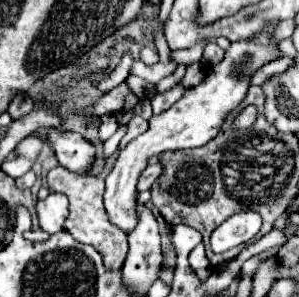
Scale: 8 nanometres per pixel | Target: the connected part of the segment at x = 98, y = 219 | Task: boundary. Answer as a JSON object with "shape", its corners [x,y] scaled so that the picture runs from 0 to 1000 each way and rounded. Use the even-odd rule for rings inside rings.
{"shape":[[[191,559],[164,572],[157,620],[171,646],[211,646],[231,667],[231,727],[217,741],[217,774],[251,808],[278,822],[304,822],[344,862],[358,909],[398,909],[425,855],[425,795],[398,768],[385,768],[358,734],[358,714],[344,694],[351,613],[304,586],[251,586],[251,579],[224,579],[211,559]]]}

